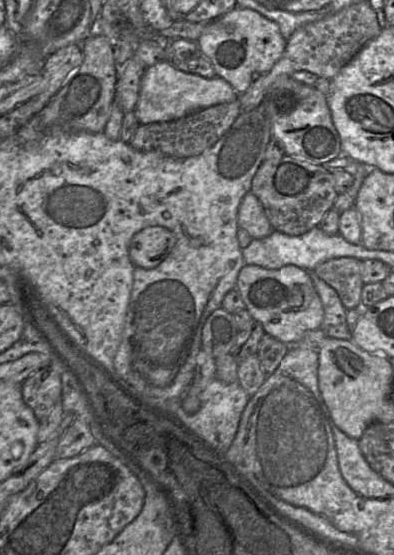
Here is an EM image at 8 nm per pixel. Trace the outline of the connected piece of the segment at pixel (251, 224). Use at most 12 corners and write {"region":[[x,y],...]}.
{"region":[[251,191],[239,205],[238,225],[252,239],[274,231]]}

